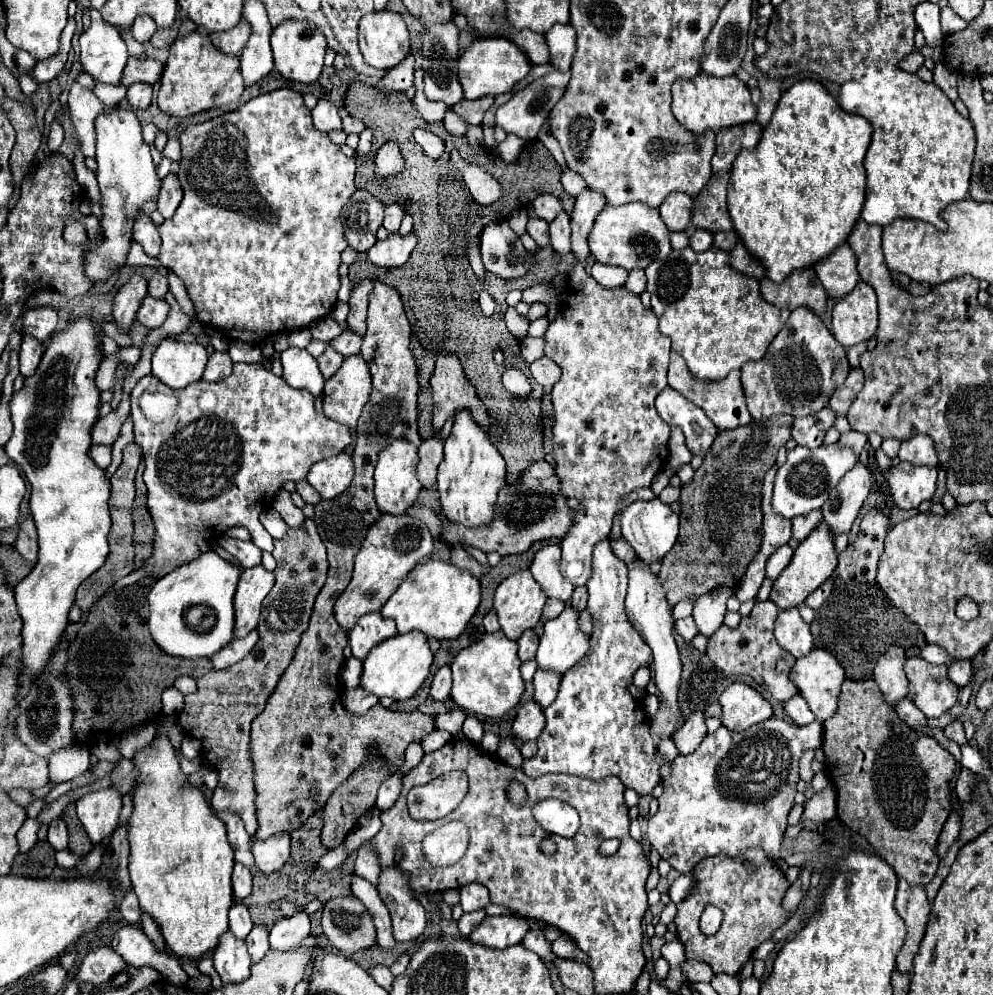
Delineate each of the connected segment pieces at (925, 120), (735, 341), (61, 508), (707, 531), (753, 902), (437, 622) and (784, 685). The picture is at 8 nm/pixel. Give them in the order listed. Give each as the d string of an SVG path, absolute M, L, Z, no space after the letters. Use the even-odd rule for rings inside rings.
M885 65L883 69L869 67L863 77L847 81L839 89L837 103L841 109L865 117L871 127L871 145L863 159L867 171L867 201L861 211L861 219L873 225L889 225L897 217L929 221L939 229L945 229L945 221L939 213L953 201L967 197L971 163L975 155L975 131L969 119L961 117L947 95L935 85L921 81L915 73L903 69L893 69Z
M685 247L683 251L671 251L665 261L653 261L645 273L651 307L659 319L659 331L671 339L671 349L685 359L693 377L701 381L719 381L729 371L739 369L749 361L759 361L789 317L787 309L777 309L761 297L757 279L739 275L729 265L727 251L709 249L695 253L691 247Z
M77 317L63 331L53 333L51 343L47 345L39 367L33 377L27 377L21 391L15 391L9 401L13 435L5 443L5 453L9 459L23 469L33 491L29 499L31 515L39 533L39 561L31 569L31 573L15 587L17 609L23 617L23 675L21 685L29 683L51 657L53 649L61 641L61 635L67 625L67 613L75 603L77 587L95 573L109 555L107 535L111 529L109 519L109 493L111 483L103 469L99 469L89 457L91 449L91 427L99 419L99 403L101 391L95 385L95 375L101 365L103 353L99 349L97 327L89 317Z
M777 415L733 431L719 431L693 481L681 487L679 537L659 569L671 607L681 599L699 597L719 587L733 589L741 583L763 539L763 477L773 467L779 447L791 439L791 427L793 417Z
M745 849L741 857L707 857L695 865L697 885L693 893L677 905L677 935L685 945L687 959L705 961L711 965L713 973L727 973L739 975L741 967L751 959L751 953L757 945L771 939L771 935L789 919L787 911L783 909L783 897L789 889L787 877L779 871L775 861L769 861L761 849ZM745 859L757 867L757 871L747 871L743 867ZM705 905L717 905L723 909L725 917L715 935L705 935L699 929L699 919Z
M429 559L417 563L417 567L413 567L407 573L407 577L403 577L401 587L397 587L381 607L381 615L393 619L397 623L399 633L409 633L413 629L419 629L429 639L443 641L443 639L455 639L465 631L469 619L477 611L479 601L481 601L479 579L475 579L465 569L457 569L451 563Z
M757 601L751 615L743 617L739 627L729 629L729 627L721 625L709 637L707 657L725 675L751 675L753 677L753 671L759 671L767 691L779 703L785 703L793 695L797 695L799 689L793 685L793 681L789 681L791 661L795 661L795 657L791 653L785 653L785 649L779 647L779 643L775 641L775 635L773 635L773 625L775 625L777 615L779 615L779 609L773 601Z

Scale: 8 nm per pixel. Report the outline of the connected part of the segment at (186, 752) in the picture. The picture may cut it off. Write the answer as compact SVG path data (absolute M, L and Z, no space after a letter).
M185 735L185 739L181 741L181 755L187 759L197 759L199 753L201 753L201 741L191 735Z

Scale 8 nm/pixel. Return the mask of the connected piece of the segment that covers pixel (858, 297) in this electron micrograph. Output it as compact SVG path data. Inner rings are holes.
M859 281L851 293L835 303L833 335L843 347L869 341L877 331L877 295L875 289Z

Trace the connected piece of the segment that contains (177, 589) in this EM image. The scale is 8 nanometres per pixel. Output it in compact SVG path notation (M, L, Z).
M215 551L179 565L161 577L149 591L149 629L155 643L175 657L213 657L233 639L233 595L241 571L221 559Z

